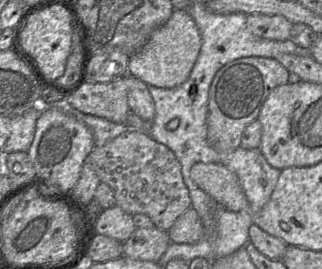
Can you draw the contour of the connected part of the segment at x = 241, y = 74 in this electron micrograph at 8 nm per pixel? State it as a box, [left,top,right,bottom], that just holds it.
[207,57,289,154]

